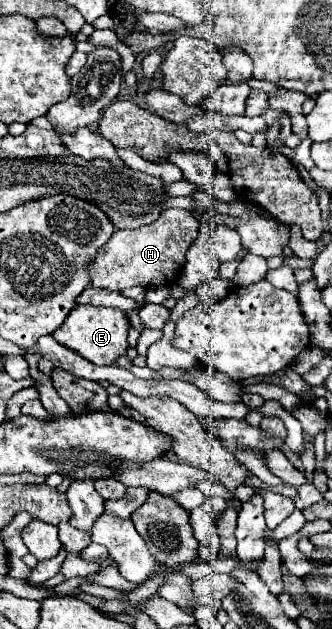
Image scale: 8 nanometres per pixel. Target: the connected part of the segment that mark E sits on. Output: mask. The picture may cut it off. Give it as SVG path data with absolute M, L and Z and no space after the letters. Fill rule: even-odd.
M79 304L71 310L61 328L53 332L53 338L71 350L77 350L83 358L95 364L115 364L119 356L123 356L129 348L129 318L119 308L95 308L91 304Z

